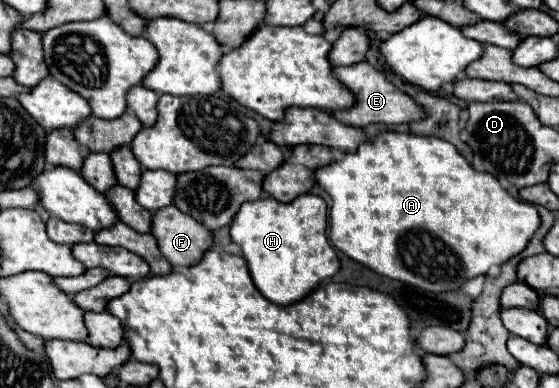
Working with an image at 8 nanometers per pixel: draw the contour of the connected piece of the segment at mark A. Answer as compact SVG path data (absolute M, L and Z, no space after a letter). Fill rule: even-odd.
M385 130L379 132L373 140L359 144L357 152L345 152L341 160L333 160L331 164L315 170L315 180L317 184L331 196L331 200L335 202L331 206L331 226L329 226L329 240L333 242L333 246L341 252L345 252L349 258L353 258L355 262L383 274L389 276L393 280L401 280L405 284L423 288L427 292L449 292L449 290L457 290L457 286L461 282L465 282L467 278L473 276L485 276L489 272L491 266L501 266L505 260L509 260L511 256L523 252L523 248L527 246L529 238L533 236L533 232L539 228L541 220L537 214L537 208L529 202L519 202L513 196L509 196L501 184L497 182L495 176L487 174L487 172L479 172L475 170L457 150L453 144L435 138L435 136L417 136L411 132L393 132L393 130Z

